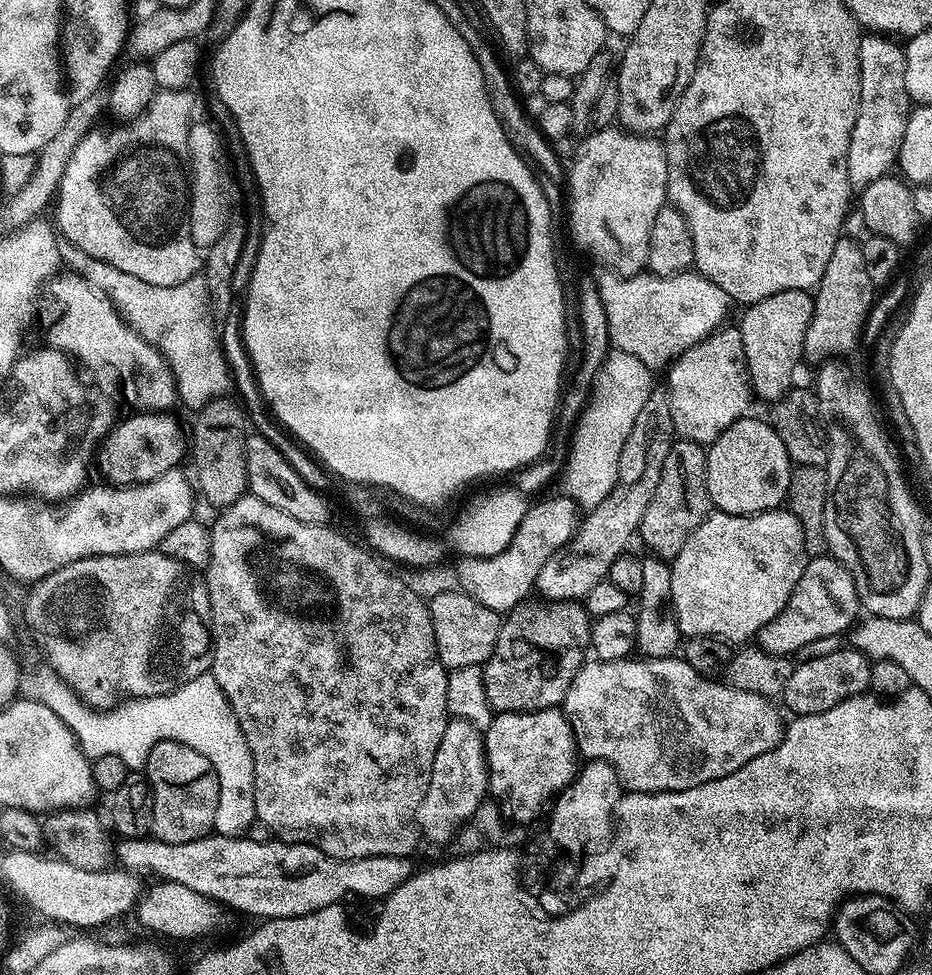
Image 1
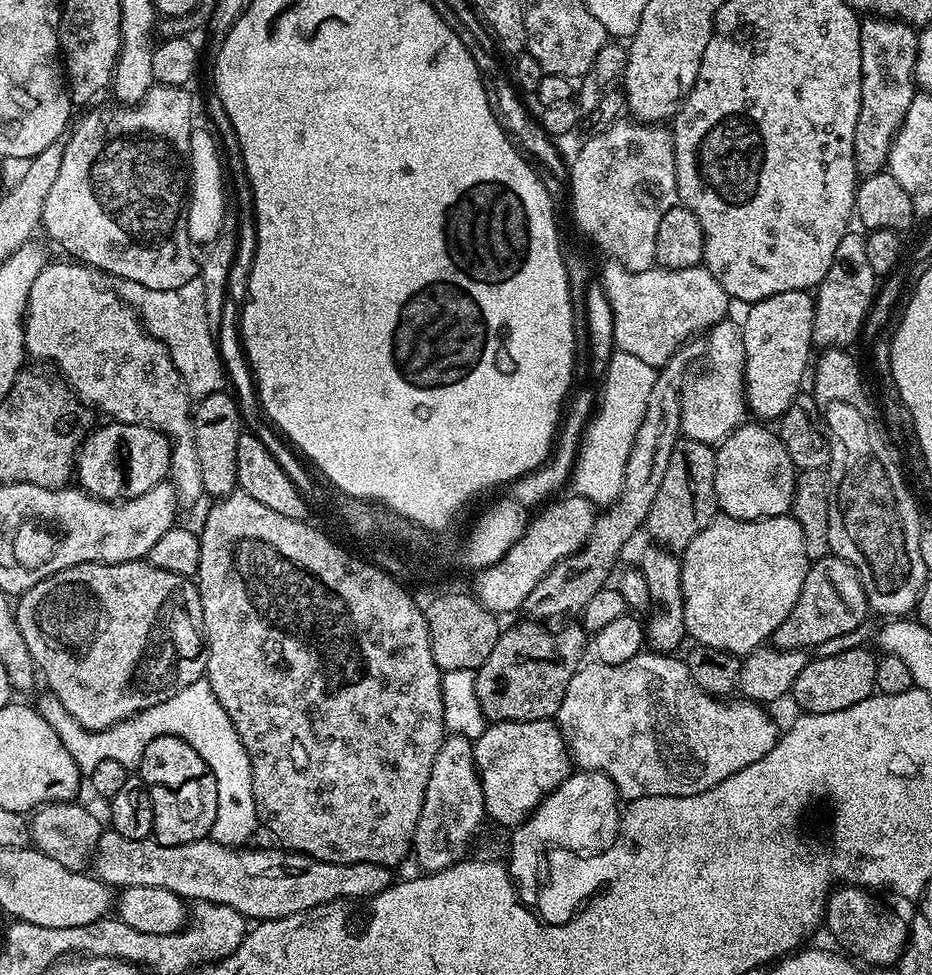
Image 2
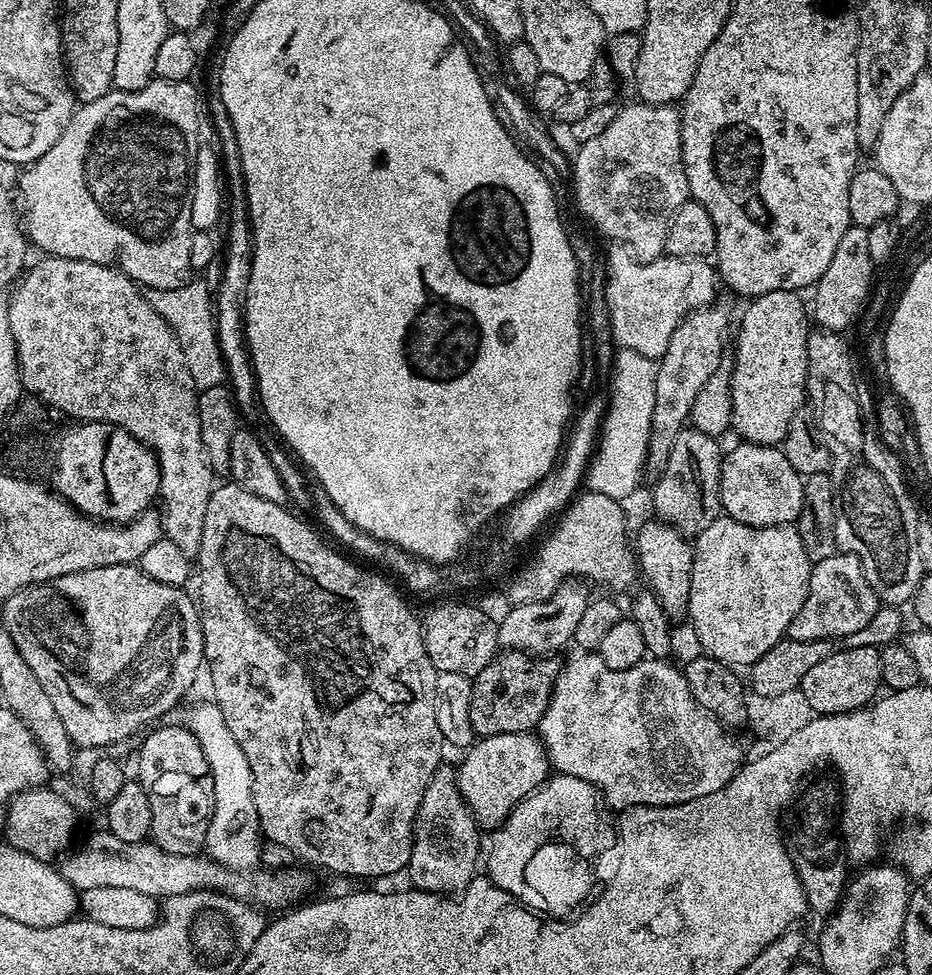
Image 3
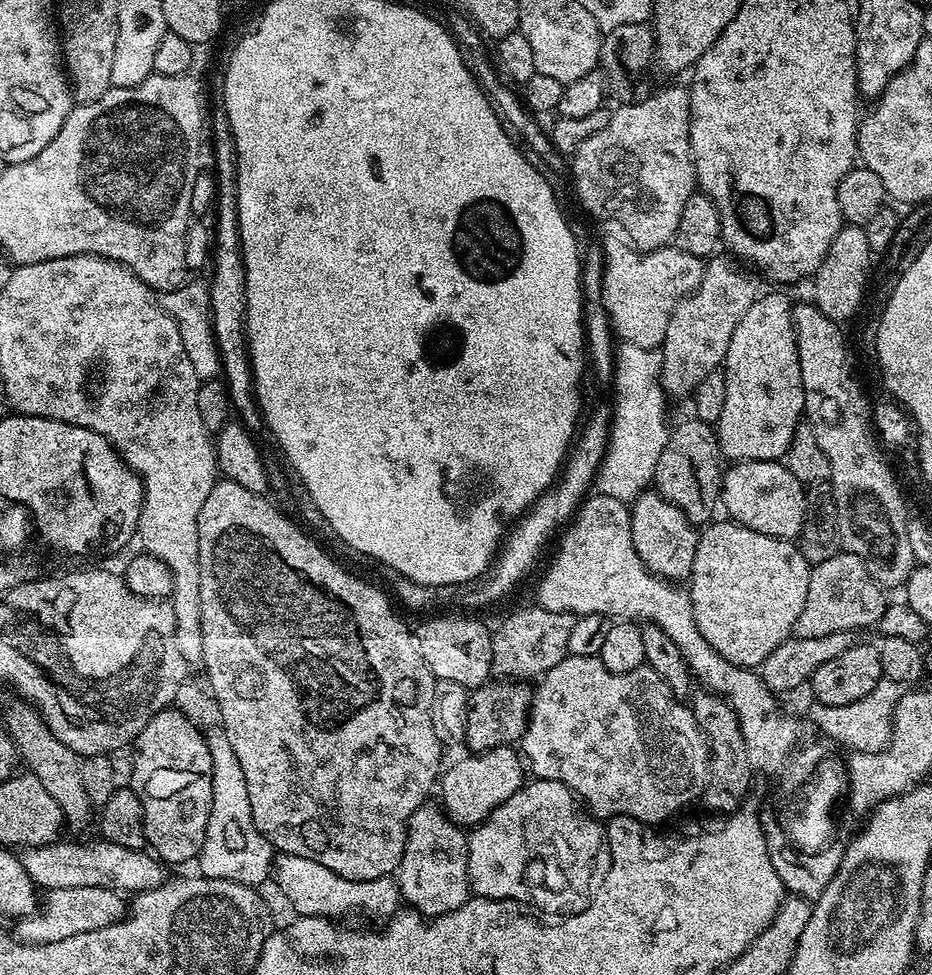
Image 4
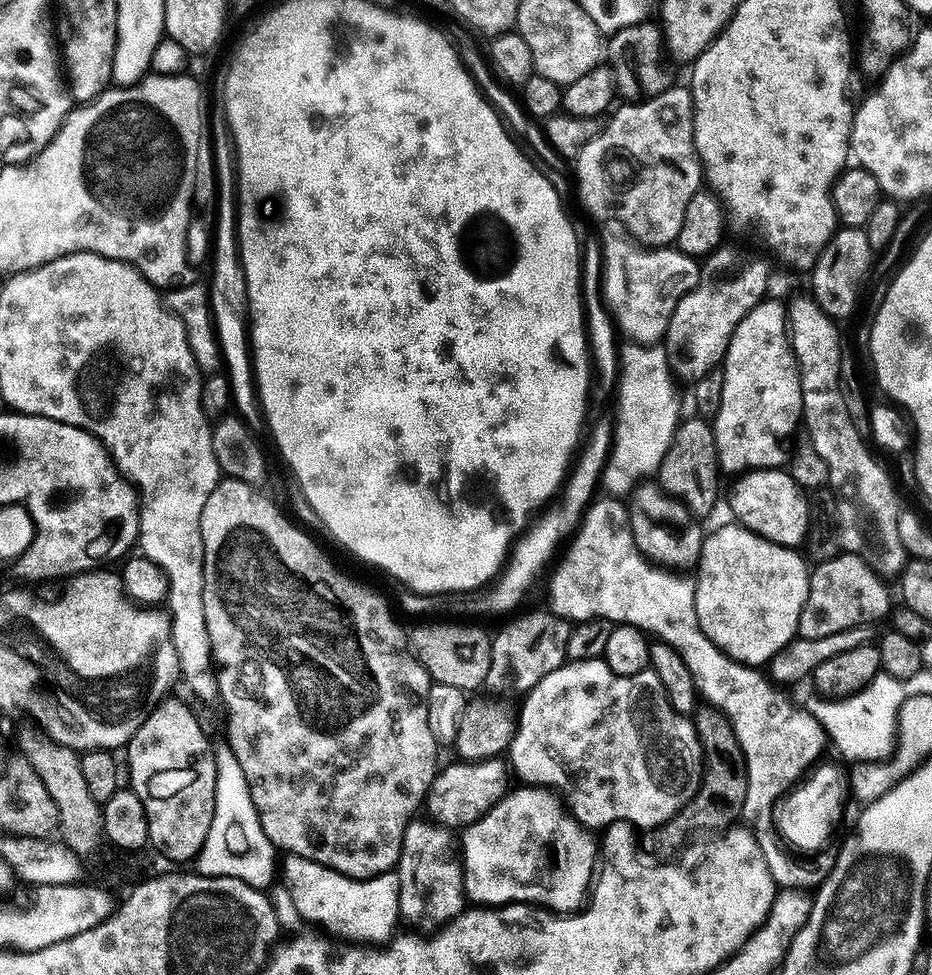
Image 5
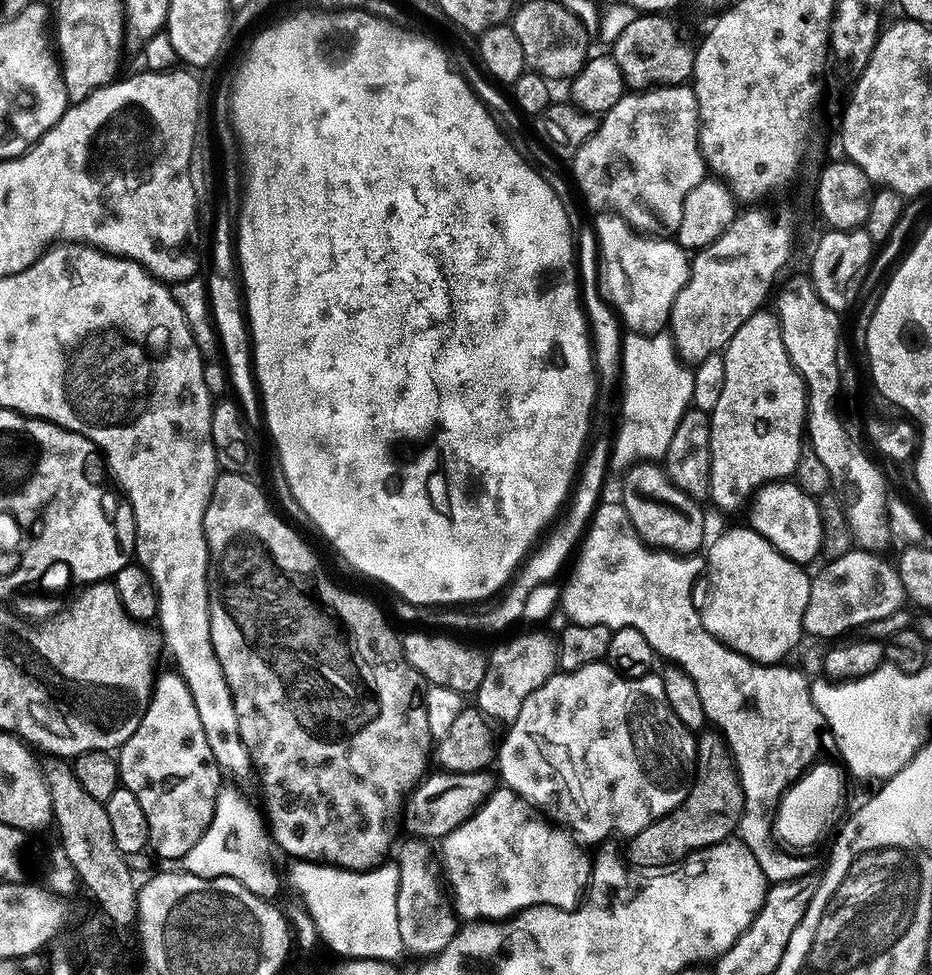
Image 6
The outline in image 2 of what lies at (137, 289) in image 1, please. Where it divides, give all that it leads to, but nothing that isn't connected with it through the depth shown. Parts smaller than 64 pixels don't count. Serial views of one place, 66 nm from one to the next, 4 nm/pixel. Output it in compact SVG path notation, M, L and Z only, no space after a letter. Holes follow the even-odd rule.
M117 279L114 291L139 316L144 329L168 347L189 397L201 398L225 387L226 369L207 321L206 295L201 279L186 282L186 286L178 286L174 290L150 290L150 286L142 286L142 282Z

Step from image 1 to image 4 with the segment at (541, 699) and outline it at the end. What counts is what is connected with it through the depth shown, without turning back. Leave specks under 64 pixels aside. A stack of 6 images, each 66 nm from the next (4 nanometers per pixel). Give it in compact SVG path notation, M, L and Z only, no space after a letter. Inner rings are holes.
M503 678L493 679L479 688L471 689L463 739L463 743L468 744L467 751L475 754L489 752L492 748L515 745L523 736L524 727L528 724L533 695L533 689L527 683Z

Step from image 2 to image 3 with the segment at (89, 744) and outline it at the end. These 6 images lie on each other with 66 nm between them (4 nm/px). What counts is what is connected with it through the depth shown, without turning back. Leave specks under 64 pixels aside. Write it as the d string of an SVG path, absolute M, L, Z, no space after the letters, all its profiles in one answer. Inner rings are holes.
M215 702L198 705L192 720L196 723L194 731L198 746L202 746L202 754L206 754L218 797L204 843L207 855L227 868L255 869L260 864L262 833L258 810L254 806L250 762L246 762L242 746L238 746L234 734L230 734L230 726L226 726L226 718L222 718L222 710Z

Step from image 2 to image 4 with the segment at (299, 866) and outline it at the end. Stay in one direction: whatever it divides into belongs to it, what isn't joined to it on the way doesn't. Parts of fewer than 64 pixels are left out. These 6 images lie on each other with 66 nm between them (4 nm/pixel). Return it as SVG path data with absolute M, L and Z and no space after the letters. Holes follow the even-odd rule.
M61 838L54 844L25 848L19 853L20 864L31 880L44 890L102 886L117 889L124 894L139 894L164 883L165 865L151 851L118 846L103 838L95 839L89 844L71 844L67 838Z

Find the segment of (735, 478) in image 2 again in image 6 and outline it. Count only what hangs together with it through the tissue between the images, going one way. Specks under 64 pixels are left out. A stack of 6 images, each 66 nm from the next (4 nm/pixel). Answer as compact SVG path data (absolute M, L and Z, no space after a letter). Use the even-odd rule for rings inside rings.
M773 482L757 489L747 512L751 528L794 563L808 566L815 556L821 555L822 518L817 497L807 496L795 482Z

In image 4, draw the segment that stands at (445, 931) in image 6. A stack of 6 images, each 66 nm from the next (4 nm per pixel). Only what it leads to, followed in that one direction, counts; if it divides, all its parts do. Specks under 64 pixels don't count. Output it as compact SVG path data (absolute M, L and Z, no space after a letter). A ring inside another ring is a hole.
M426 802L414 810L398 869L398 887L403 903L425 918L444 916L458 910L470 899L468 836L461 825L448 818L443 807L433 804Z

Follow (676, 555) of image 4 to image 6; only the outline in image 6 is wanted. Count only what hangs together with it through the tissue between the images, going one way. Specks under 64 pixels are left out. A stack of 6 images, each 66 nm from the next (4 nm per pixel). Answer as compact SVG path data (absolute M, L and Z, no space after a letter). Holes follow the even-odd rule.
M641 462L632 465L623 473L624 497L622 503L634 530L644 539L645 544L675 552L692 554L704 540L704 512L692 496L687 496L668 477L663 467L656 462Z

